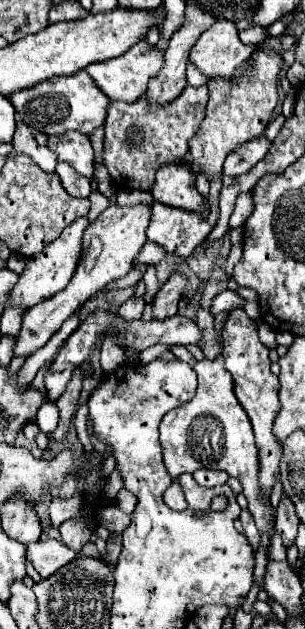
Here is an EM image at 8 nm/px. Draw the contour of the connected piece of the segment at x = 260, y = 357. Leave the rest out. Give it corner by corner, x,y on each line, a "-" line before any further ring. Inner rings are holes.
243,308
233,310
225,322
223,328
223,358
225,358
225,368
231,372
235,380
235,394
245,408
253,430
255,430
255,442
259,448
259,486
263,498
271,498
273,486
279,480
279,460
281,460
281,442
275,438
271,426
275,422
275,414
279,412
279,382
277,376
271,372
269,364
269,348
261,344
257,336
257,326
255,322
245,314

